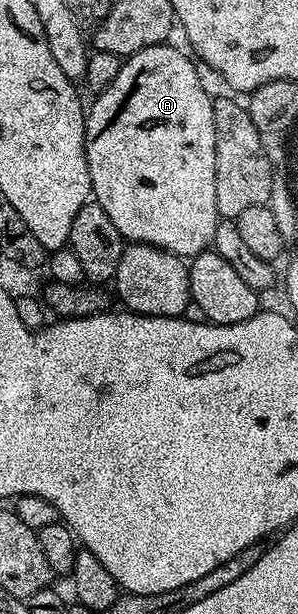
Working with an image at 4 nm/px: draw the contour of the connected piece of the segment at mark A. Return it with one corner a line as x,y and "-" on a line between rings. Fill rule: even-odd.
167,44
142,48
120,64
114,84
91,99
84,120
84,151
92,181
91,197
114,220
129,243
144,242
185,260
212,245
220,213
214,200
216,133
212,99
198,82
196,62

